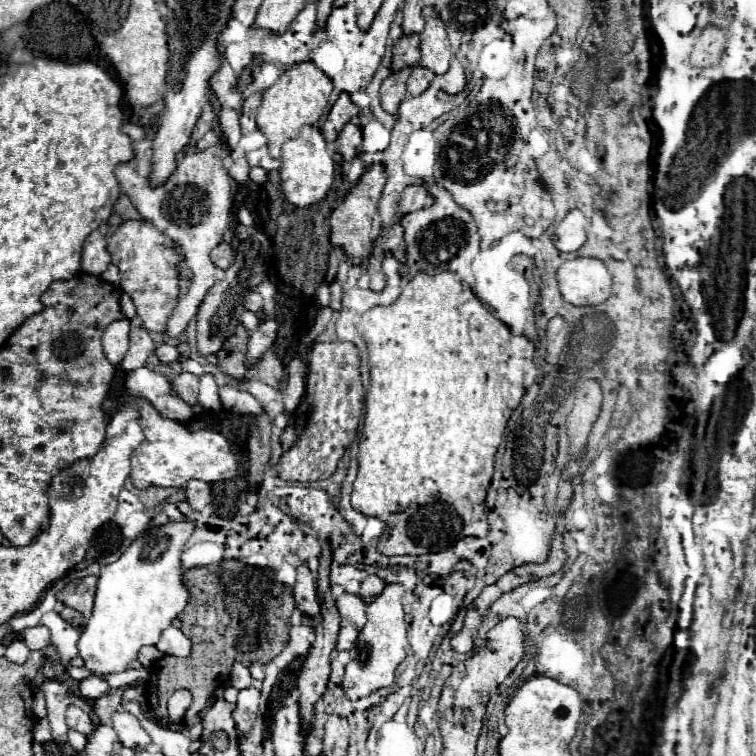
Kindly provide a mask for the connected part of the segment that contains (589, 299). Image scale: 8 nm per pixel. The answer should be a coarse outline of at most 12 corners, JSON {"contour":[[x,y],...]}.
{"contour":[[594,257],[564,261],[558,289],[572,305],[610,297],[612,277]]}

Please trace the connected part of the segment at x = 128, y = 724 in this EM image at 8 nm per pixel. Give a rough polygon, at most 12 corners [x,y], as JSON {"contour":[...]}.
{"contour":[[126,711],[112,715],[112,727],[124,747],[152,743],[140,721]]}

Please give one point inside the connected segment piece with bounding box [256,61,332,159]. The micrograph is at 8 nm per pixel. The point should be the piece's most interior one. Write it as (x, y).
(298, 98)

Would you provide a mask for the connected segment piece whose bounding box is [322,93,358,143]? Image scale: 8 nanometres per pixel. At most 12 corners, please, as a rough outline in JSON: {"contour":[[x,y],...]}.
{"contour":[[340,93],[322,127],[326,141],[338,133],[354,115],[358,107],[348,93]]}

